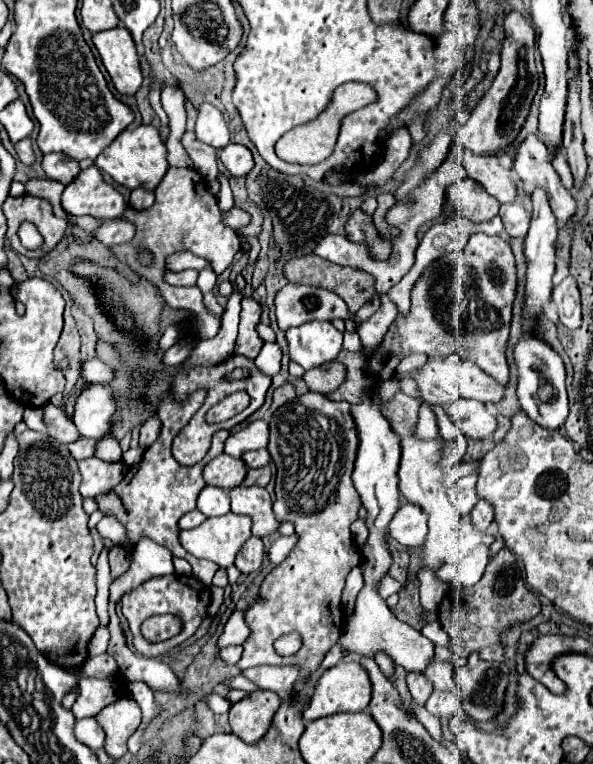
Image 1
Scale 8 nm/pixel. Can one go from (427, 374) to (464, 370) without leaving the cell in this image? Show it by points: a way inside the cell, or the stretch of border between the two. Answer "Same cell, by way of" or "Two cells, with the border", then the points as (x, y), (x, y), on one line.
Same cell, by way of (428, 375)

